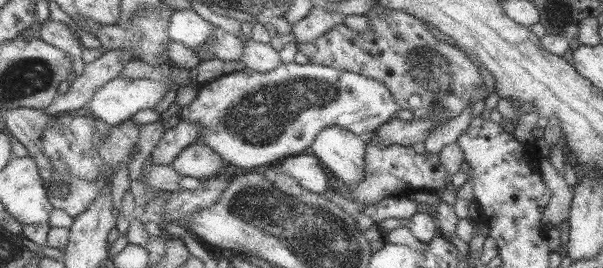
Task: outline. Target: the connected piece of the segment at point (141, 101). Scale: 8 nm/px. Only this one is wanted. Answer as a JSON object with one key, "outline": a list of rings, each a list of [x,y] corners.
{"outline":[[[170,67],[169,76],[166,81],[152,81],[147,79],[130,80],[130,78],[116,78],[106,85],[102,85],[100,90],[94,93],[92,99],[84,107],[90,111],[98,120],[112,127],[130,118],[144,108],[154,108],[162,100],[162,97],[168,92],[170,84],[178,84],[179,87],[190,83],[189,69]]]}

